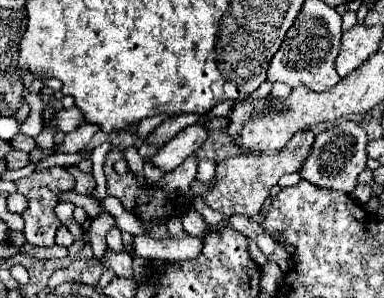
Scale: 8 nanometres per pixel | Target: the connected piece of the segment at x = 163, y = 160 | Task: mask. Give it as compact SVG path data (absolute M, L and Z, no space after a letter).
M189 125L179 131L157 155L151 157L153 165L163 171L173 171L189 155L193 155L207 141L207 129L203 125Z

